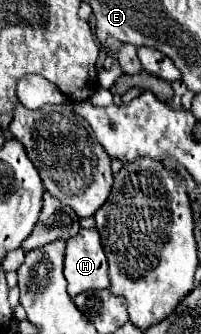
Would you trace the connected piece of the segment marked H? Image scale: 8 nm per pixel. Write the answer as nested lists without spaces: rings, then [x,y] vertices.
[[[95,228],[81,230],[73,240],[67,240],[63,274],[69,282],[67,292],[71,298],[85,290],[109,288],[107,256]]]

